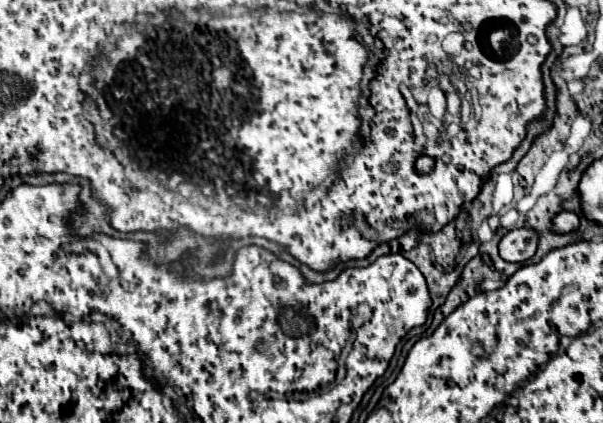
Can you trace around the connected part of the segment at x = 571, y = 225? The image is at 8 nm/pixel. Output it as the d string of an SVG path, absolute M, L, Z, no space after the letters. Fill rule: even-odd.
M561 211L555 219L553 219L553 231L555 233L569 233L575 231L579 227L579 217L575 213L569 211Z

